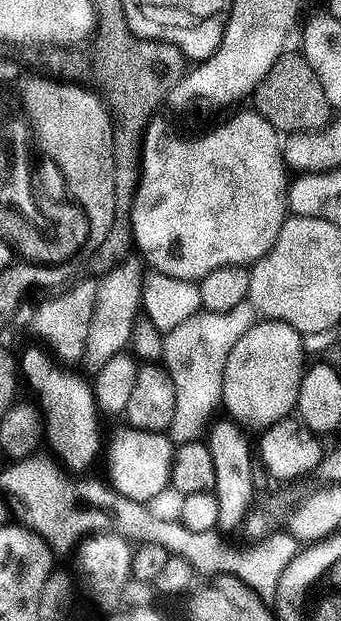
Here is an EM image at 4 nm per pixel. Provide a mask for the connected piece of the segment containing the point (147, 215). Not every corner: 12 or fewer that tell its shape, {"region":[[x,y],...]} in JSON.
{"region":[[255,110],[144,132],[132,239],[198,282],[262,259],[290,172]]}

